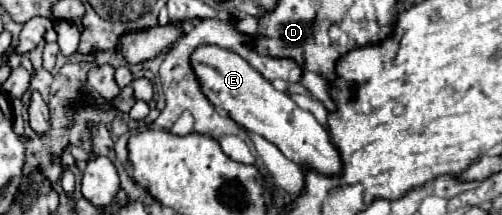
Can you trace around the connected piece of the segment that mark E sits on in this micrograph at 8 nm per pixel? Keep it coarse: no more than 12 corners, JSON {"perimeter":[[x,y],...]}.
{"perimeter":[[198,46],[204,96],[302,168],[334,176],[326,128],[236,52]]}

